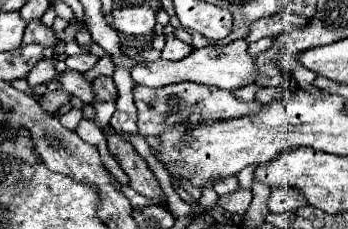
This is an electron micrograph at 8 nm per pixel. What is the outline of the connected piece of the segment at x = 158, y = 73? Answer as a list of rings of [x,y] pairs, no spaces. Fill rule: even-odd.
[[[236,39],[228,45],[210,45],[204,49],[194,49],[186,59],[180,61],[164,61],[158,59],[148,65],[134,65],[132,67],[132,79],[138,85],[146,87],[164,87],[170,83],[180,83],[180,81],[192,81],[192,83],[202,83],[218,89],[228,89],[236,91],[246,85],[252,85],[260,79],[258,65],[256,65],[256,55],[248,53],[248,41],[246,39]]]

